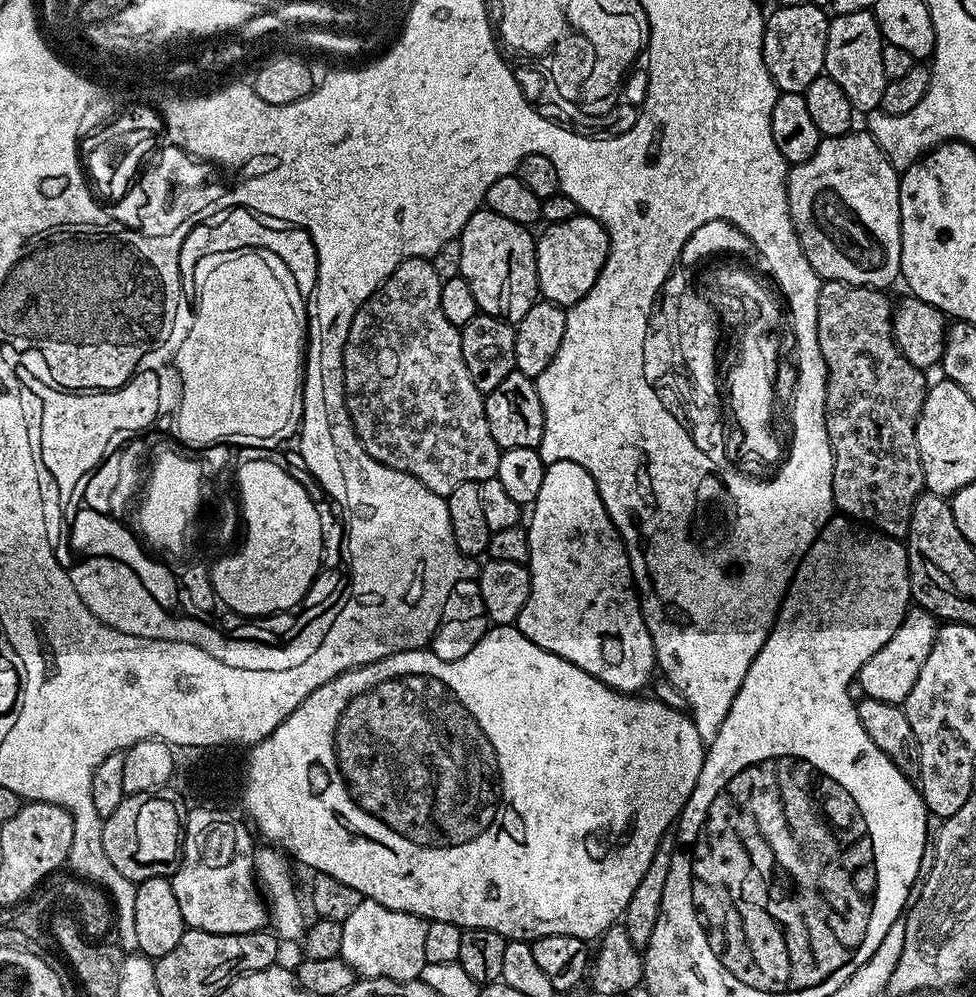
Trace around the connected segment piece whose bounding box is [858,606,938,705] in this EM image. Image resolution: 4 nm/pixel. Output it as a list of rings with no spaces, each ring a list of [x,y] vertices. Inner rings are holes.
[[[919,606],[909,607],[904,621],[894,630],[894,638],[874,654],[862,666],[858,677],[861,693],[870,698],[878,698],[882,702],[903,705],[905,698],[914,690],[914,682],[918,682],[918,673],[922,670],[927,656],[930,655],[930,646],[934,646],[934,638],[938,627],[937,617]]]

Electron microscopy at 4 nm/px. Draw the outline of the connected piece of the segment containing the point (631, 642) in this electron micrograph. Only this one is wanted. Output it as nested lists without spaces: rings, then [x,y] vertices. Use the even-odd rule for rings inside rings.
[[[554,462],[547,465],[542,478],[542,490],[538,490],[538,498],[535,504],[531,505],[530,512],[532,512],[532,521],[527,521],[526,524],[530,538],[530,558],[527,565],[528,572],[532,576],[532,585],[530,586],[530,598],[526,598],[526,606],[522,606],[522,614],[518,614],[515,627],[520,629],[523,636],[530,638],[530,642],[534,642],[534,646],[542,646],[542,650],[550,650],[550,654],[558,654],[558,658],[566,658],[570,662],[574,662],[574,666],[586,670],[586,674],[594,674],[594,678],[598,678],[614,690],[636,694],[647,689],[656,668],[656,655],[650,638],[650,630],[646,630],[646,622],[640,612],[640,597],[632,578],[632,567],[628,561],[628,551],[624,548],[624,540],[620,536],[620,531],[614,526],[614,522],[598,494],[598,486],[594,482],[594,478],[590,478],[590,474],[586,470],[582,470],[582,466],[578,466],[578,462]]]

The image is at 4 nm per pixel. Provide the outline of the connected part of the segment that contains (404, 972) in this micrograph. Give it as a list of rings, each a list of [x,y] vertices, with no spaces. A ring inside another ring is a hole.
[[[361,899],[350,918],[342,924],[340,959],[356,971],[357,977],[377,980],[414,980],[424,969],[426,926],[428,921],[412,912],[390,910],[373,900]]]

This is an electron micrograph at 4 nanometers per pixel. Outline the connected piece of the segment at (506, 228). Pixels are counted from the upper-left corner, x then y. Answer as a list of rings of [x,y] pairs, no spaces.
[[[487,210],[475,212],[466,222],[458,239],[462,242],[462,266],[460,275],[474,290],[474,302],[477,309],[485,316],[502,318],[509,322],[521,320],[530,310],[530,306],[538,299],[536,283],[536,240],[529,229],[518,222],[510,222],[510,218],[502,218],[502,214],[494,214]]]

